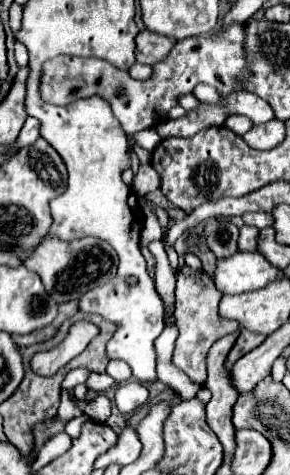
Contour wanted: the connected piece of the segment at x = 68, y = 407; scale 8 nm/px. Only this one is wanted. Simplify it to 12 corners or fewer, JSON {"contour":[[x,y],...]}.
{"contour":[[61,392],[61,404],[57,416],[71,420],[81,416],[81,410],[69,400],[67,392]]}

